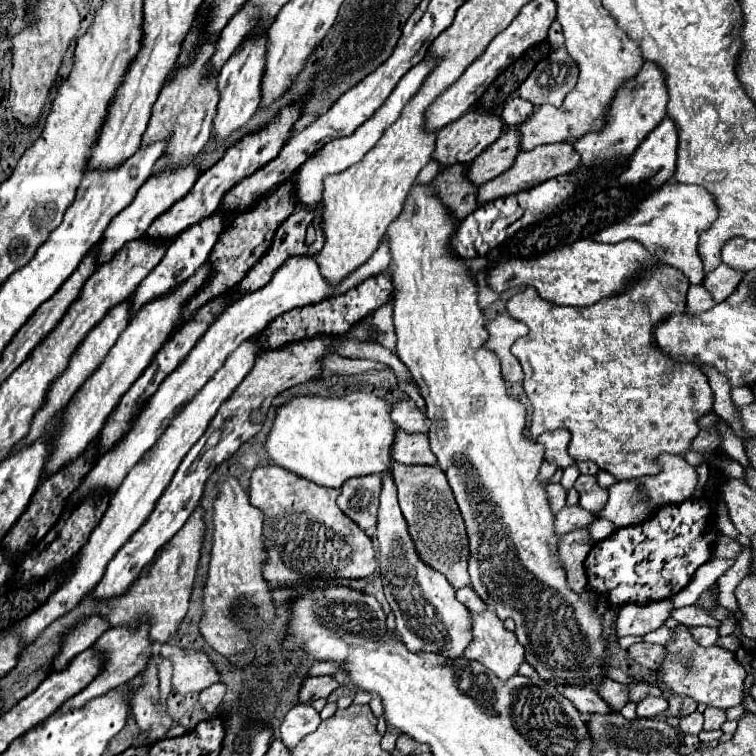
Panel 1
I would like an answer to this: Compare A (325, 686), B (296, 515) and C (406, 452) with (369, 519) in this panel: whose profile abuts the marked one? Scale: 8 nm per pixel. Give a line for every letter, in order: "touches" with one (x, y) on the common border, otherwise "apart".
A: apart
B: touches (347, 515)
C: apart

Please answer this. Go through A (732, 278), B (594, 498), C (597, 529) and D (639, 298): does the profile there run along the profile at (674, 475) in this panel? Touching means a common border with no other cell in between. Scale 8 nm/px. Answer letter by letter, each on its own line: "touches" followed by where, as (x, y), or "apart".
A: apart
B: touches (606, 502)
C: touches (608, 519)
D: touches (652, 474)

